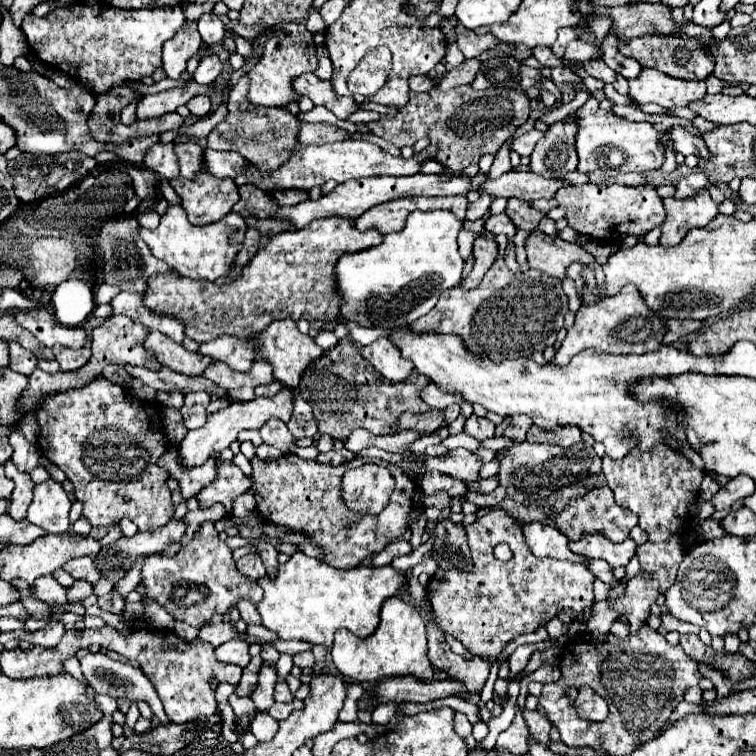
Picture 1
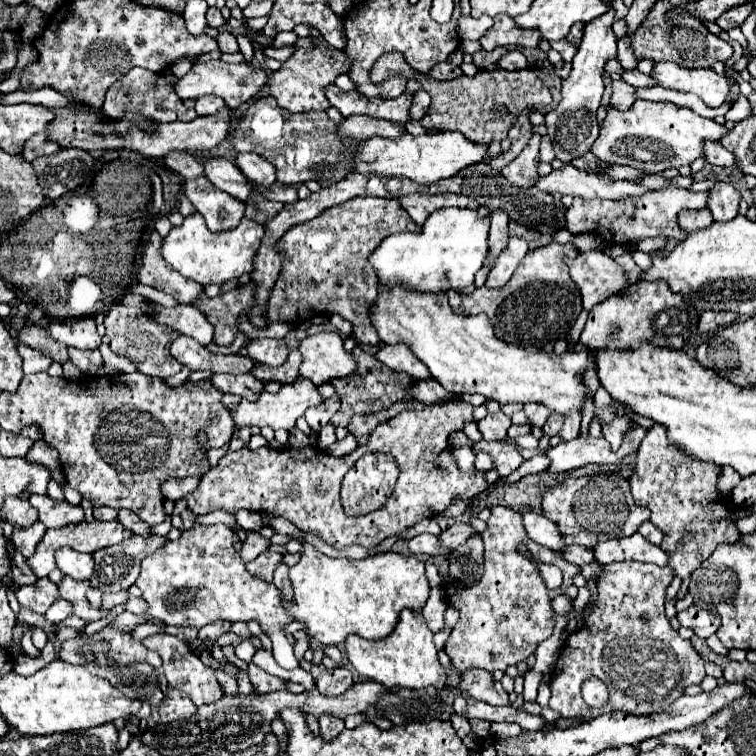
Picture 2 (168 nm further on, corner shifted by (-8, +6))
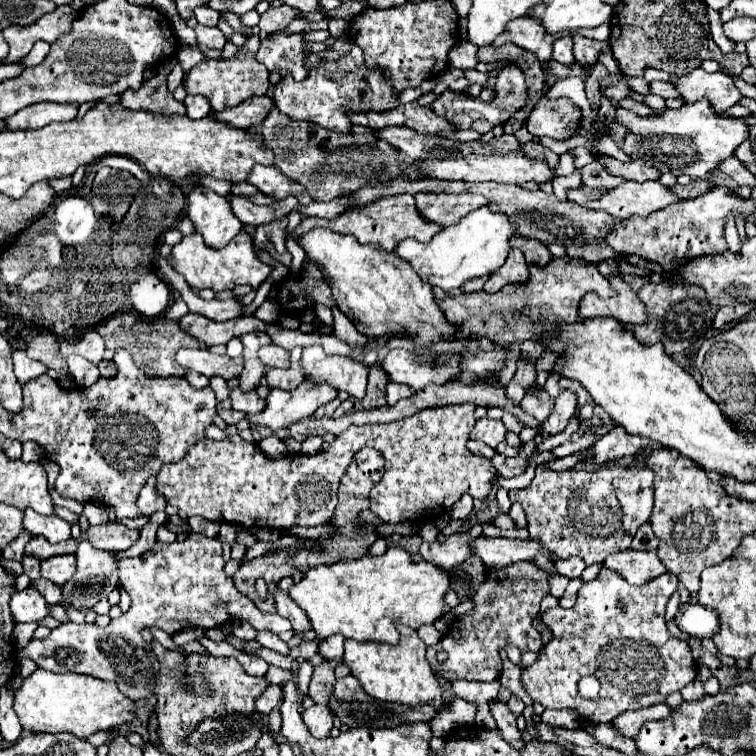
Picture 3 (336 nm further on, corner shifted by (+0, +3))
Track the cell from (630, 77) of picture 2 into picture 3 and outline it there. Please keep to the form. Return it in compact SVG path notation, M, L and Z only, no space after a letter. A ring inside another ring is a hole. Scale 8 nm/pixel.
M650 82L648 88L652 94L658 94L662 98L680 98L680 94L676 92L676 88L670 82Z

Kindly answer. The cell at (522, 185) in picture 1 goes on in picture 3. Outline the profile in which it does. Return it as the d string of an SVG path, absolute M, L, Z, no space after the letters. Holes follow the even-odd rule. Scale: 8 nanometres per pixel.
M626 180L620 186L610 188L610 192L604 192L598 200L586 200L586 196L582 196L582 192L578 192L578 188L568 188L566 196L570 202L582 204L582 206L594 208L594 210L604 210L614 218L626 218L630 214L648 216L650 212L660 210L660 208L680 200L674 192L670 192L658 180L656 182L648 180L644 184Z

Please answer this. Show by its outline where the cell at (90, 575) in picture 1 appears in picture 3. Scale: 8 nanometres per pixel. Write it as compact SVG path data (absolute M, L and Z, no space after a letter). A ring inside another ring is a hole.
M64 554L64 556L46 558L46 560L40 562L40 572L46 580L62 586L76 572L76 556L74 554Z

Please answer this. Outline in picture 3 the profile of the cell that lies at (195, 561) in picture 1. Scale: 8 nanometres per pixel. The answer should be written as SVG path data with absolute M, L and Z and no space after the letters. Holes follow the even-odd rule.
M190 532L182 542L156 542L152 550L138 558L120 560L120 584L132 598L132 606L120 618L112 620L106 628L96 624L60 624L44 640L30 640L26 648L20 650L20 656L34 660L40 668L52 672L76 672L88 674L106 682L118 684L120 692L138 702L154 694L158 666L140 656L140 630L146 626L156 626L168 634L178 630L200 626L220 628L236 620L246 620L254 626L256 632L270 630L282 634L290 630L290 620L262 612L252 600L238 592L234 580L224 572L222 542L218 538L208 538L204 534ZM120 638L120 642L116 642Z

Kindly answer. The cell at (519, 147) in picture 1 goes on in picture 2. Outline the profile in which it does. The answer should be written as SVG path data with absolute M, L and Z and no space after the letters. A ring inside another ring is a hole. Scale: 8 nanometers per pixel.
M534 135L528 141L528 145L522 149L522 153L502 169L504 177L515 187L528 189L538 179L538 161L540 161L538 145L540 145L540 137Z

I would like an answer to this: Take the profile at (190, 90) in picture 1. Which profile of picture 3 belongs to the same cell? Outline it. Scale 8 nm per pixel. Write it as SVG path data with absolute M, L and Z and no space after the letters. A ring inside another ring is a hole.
M250 36L236 58L232 58L232 60L204 60L204 62L196 64L182 80L184 90L188 94L206 96L210 100L212 110L216 110L216 112L238 106L240 102L244 102L252 96L264 96L270 88L270 82L268 82L266 66L258 64L254 60L254 54L256 54L258 46L260 46L260 38Z

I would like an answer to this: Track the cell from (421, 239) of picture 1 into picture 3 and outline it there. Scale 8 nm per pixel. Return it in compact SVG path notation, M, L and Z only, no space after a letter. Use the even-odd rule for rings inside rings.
M482 206L470 212L468 216L464 216L464 220L458 220L456 224L442 228L438 234L434 234L434 238L428 244L416 242L414 238L402 240L394 248L394 254L406 260L414 268L414 272L430 286L454 290L476 276L496 272L504 264L506 252L510 250L508 238L512 234L514 234L514 228L508 222L508 216L494 214L486 206Z

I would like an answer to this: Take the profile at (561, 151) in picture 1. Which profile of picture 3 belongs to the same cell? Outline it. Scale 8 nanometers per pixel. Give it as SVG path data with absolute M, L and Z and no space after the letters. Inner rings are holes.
M542 96L528 116L526 128L532 136L550 136L554 140L568 140L580 128L582 110L570 98Z

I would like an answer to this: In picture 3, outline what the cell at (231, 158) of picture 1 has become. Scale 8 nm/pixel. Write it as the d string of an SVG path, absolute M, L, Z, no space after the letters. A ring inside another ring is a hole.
M256 164L248 176L248 182L254 184L260 192L274 196L278 200L282 200L286 196L296 196L300 204L312 202L312 196L308 194L308 190L304 186L300 186L298 182L288 180L276 166Z

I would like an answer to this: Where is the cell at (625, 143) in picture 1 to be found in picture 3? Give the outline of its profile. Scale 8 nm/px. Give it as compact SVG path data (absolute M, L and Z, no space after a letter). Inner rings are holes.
M708 100L686 102L680 108L666 108L662 112L652 110L648 116L618 109L614 121L626 128L620 148L632 160L650 160L662 174L688 174L692 178L702 178L704 174L712 172L722 160L732 156L732 152L746 140L748 134L748 126L742 120L718 118Z

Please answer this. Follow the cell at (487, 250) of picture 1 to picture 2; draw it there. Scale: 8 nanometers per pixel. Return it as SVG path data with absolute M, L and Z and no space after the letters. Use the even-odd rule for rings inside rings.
M510 237L508 247L498 257L494 269L488 273L486 287L504 287L526 253L528 253L528 243L522 237Z

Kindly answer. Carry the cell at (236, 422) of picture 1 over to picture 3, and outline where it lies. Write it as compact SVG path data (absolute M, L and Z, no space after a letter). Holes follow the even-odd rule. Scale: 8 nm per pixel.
M304 380L296 390L270 390L266 398L266 408L254 414L256 426L268 426L272 432L278 428L288 428L290 424L312 416L314 410L336 398L336 390L326 384L312 384Z

